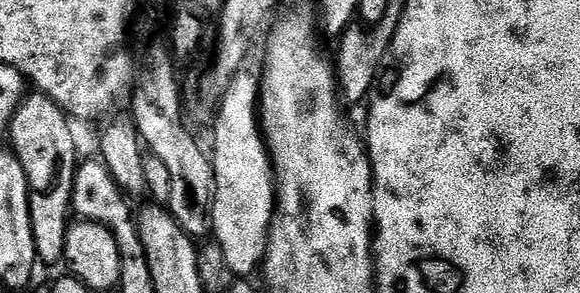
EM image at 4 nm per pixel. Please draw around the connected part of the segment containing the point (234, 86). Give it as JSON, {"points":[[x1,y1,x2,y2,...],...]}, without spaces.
{"points":[[240,71,231,79,224,97,216,110,217,122,213,125,213,192,211,200,211,233,221,244,225,265,233,273,249,273,265,259,265,246,269,244,269,227,275,212,275,174,273,162,265,144,259,124,259,81,247,71]]}

